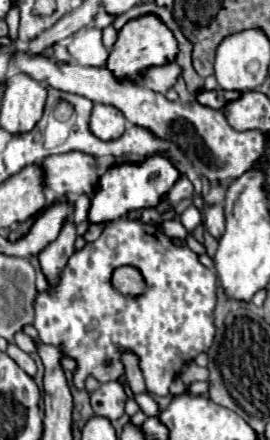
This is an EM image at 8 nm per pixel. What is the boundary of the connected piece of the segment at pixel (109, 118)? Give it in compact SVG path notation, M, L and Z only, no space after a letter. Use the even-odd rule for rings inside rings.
M96 103L90 115L90 131L96 135L100 141L114 141L124 135L124 125L126 119L124 115L112 107L112 105L100 105Z

